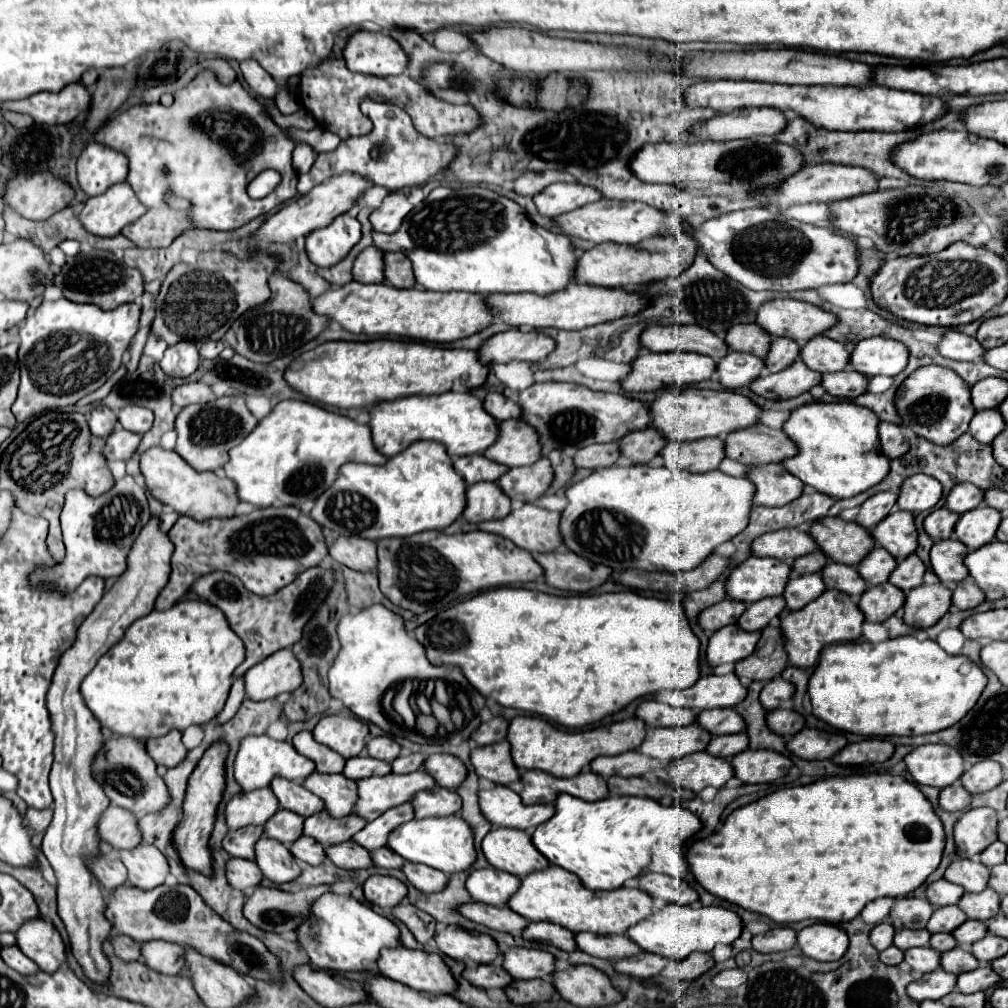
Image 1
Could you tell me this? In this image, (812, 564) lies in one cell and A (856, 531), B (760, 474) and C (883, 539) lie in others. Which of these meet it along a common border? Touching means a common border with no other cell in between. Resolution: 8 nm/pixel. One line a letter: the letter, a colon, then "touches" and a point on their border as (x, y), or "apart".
A: touches (825, 553)
B: apart
C: apart

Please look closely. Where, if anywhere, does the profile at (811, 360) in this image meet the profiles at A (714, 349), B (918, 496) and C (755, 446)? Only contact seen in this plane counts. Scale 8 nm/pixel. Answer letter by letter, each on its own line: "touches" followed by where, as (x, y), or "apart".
A: apart
B: apart
C: apart

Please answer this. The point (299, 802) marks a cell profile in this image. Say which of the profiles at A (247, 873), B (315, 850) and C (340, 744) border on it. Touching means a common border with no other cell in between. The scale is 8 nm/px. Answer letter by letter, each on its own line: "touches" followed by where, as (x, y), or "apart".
A: apart
B: apart
C: apart

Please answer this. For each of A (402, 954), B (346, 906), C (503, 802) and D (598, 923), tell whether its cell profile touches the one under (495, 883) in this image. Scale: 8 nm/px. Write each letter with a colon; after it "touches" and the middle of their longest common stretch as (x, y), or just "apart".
A: apart
B: apart
C: apart
D: touches (516, 892)

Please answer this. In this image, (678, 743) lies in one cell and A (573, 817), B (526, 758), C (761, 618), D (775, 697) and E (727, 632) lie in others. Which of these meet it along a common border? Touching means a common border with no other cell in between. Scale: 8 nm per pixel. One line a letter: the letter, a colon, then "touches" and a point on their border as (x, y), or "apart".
A: apart
B: touches (644, 740)
C: apart
D: apart
E: apart

